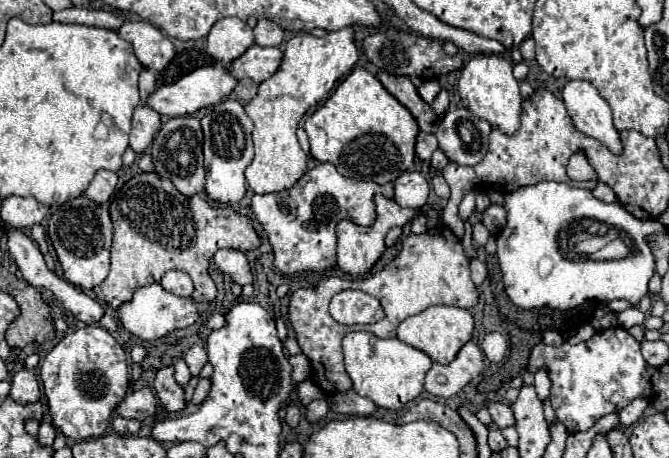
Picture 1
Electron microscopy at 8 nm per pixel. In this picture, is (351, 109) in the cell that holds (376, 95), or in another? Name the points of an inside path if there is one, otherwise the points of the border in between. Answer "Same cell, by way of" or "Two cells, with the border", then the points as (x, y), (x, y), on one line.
Same cell, by way of (365, 103)

